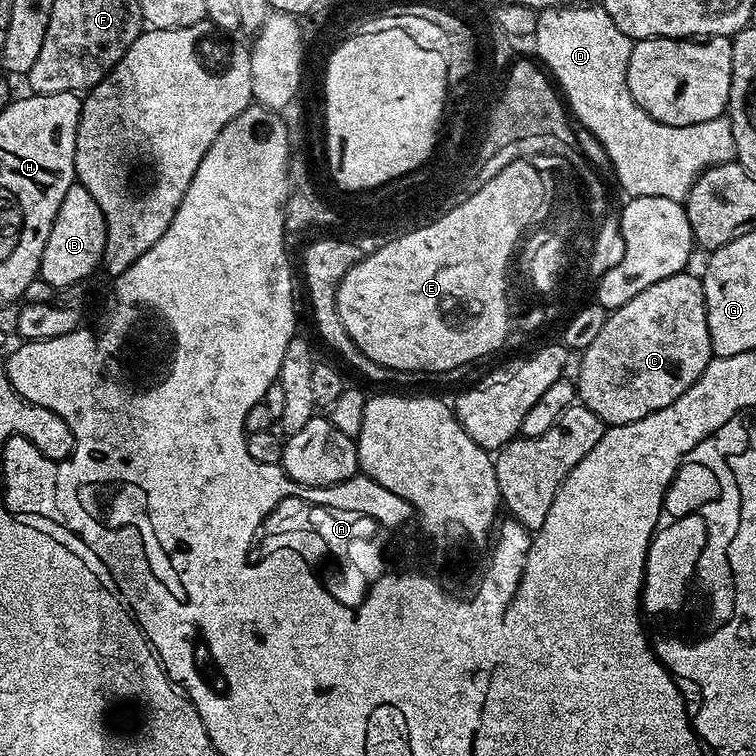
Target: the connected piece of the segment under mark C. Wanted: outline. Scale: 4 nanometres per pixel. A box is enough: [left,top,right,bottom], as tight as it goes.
[574,270,713,425]

